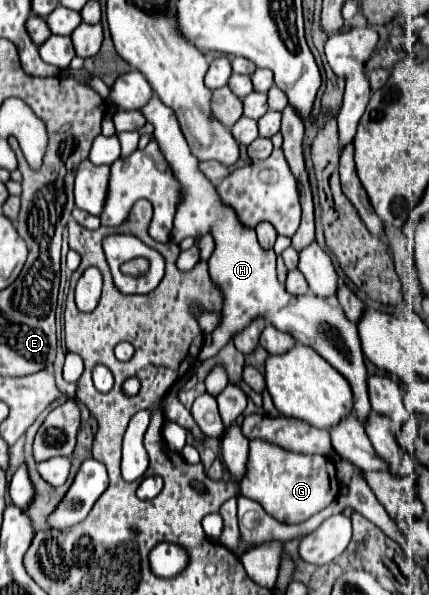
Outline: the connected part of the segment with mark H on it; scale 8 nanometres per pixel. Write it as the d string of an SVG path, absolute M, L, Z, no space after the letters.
M154 96L140 112L146 116L150 124L154 124L154 138L158 140L160 150L168 160L168 164L172 166L172 174L176 174L176 180L180 184L180 204L174 218L172 240L180 242L188 236L198 238L206 234L214 238L214 252L208 260L208 270L216 288L224 292L224 308L222 308L222 320L218 328L212 332L214 342L212 346L204 346L200 350L200 360L216 356L220 348L224 348L240 330L246 328L246 324L250 324L260 316L280 332L290 334L296 342L316 350L328 364L332 364L350 382L354 394L354 412L364 422L366 416L370 414L370 402L366 390L364 354L360 348L356 324L352 324L344 316L344 310L336 304L336 300L324 300L324 296L312 296L312 294L292 296L278 280L276 252L260 248L260 242L256 240L256 230L244 228L244 224L240 224L236 212L232 212L232 208L228 208L228 204L224 204L216 196L216 186L200 172L198 168L200 160L192 156L174 112L168 106L164 106L158 96Z

